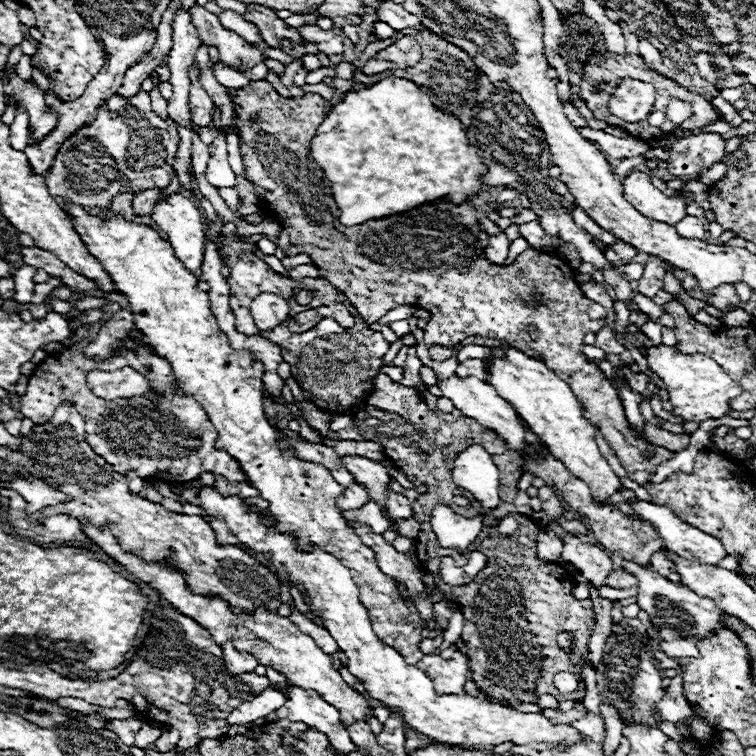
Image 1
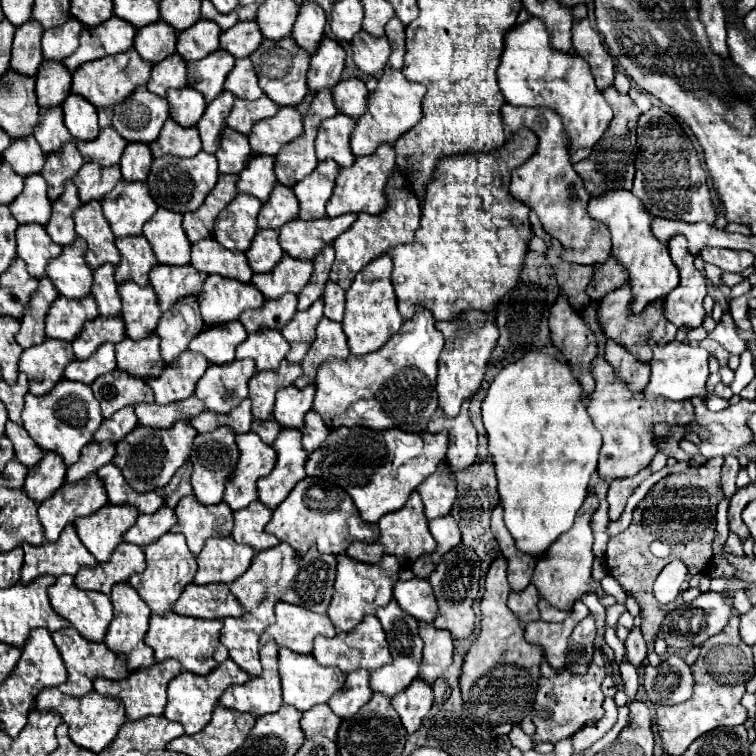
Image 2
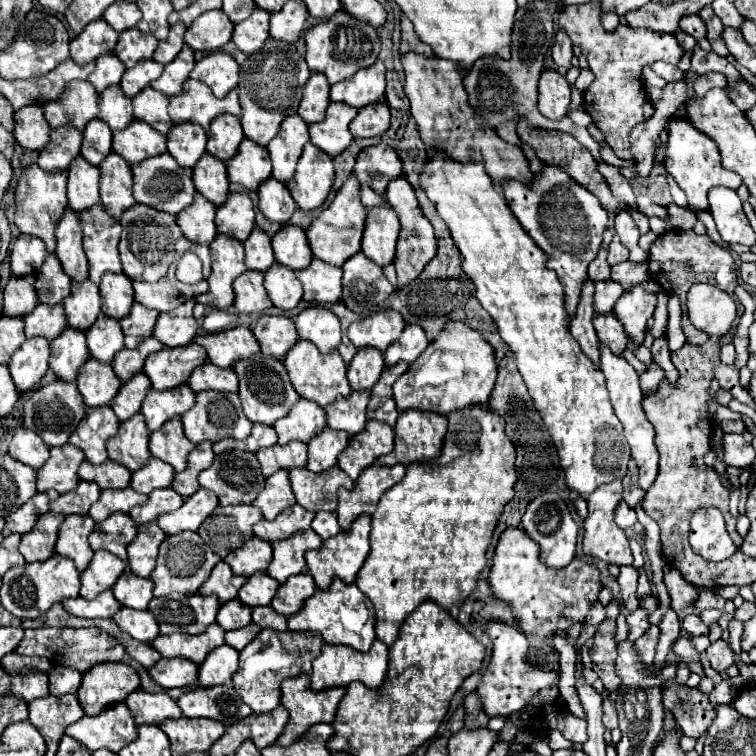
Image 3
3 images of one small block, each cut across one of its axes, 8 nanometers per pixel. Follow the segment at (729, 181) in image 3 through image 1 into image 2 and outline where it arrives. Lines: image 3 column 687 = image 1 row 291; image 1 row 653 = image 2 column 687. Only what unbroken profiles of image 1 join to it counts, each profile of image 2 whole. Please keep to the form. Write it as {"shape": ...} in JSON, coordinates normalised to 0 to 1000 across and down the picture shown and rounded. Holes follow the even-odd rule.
{"shape":[[[788,474],[783,476],[783,492],[788,500],[788,513],[780,521],[778,548],[786,558],[786,563],[796,574],[796,595],[791,608],[791,624],[802,635],[828,632],[847,624],[852,616],[860,614],[860,608],[868,601],[868,587],[862,587],[862,561],[907,561],[918,556],[918,537],[913,529],[873,529],[860,526],[852,519],[836,519],[815,492],[810,492],[810,484],[804,476]]]}

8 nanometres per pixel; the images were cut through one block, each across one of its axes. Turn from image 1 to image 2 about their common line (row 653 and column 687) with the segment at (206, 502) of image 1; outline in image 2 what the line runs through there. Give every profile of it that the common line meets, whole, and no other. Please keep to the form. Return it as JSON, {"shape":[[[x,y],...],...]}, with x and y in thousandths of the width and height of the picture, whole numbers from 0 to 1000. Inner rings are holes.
{"shape":[[[884,452],[878,458],[873,455],[860,455],[862,458],[862,495],[860,505],[852,513],[852,521],[857,524],[876,524],[884,529],[905,529],[905,526],[918,526],[934,524],[934,500],[937,500],[937,466],[931,460],[921,460],[905,452]]]}

